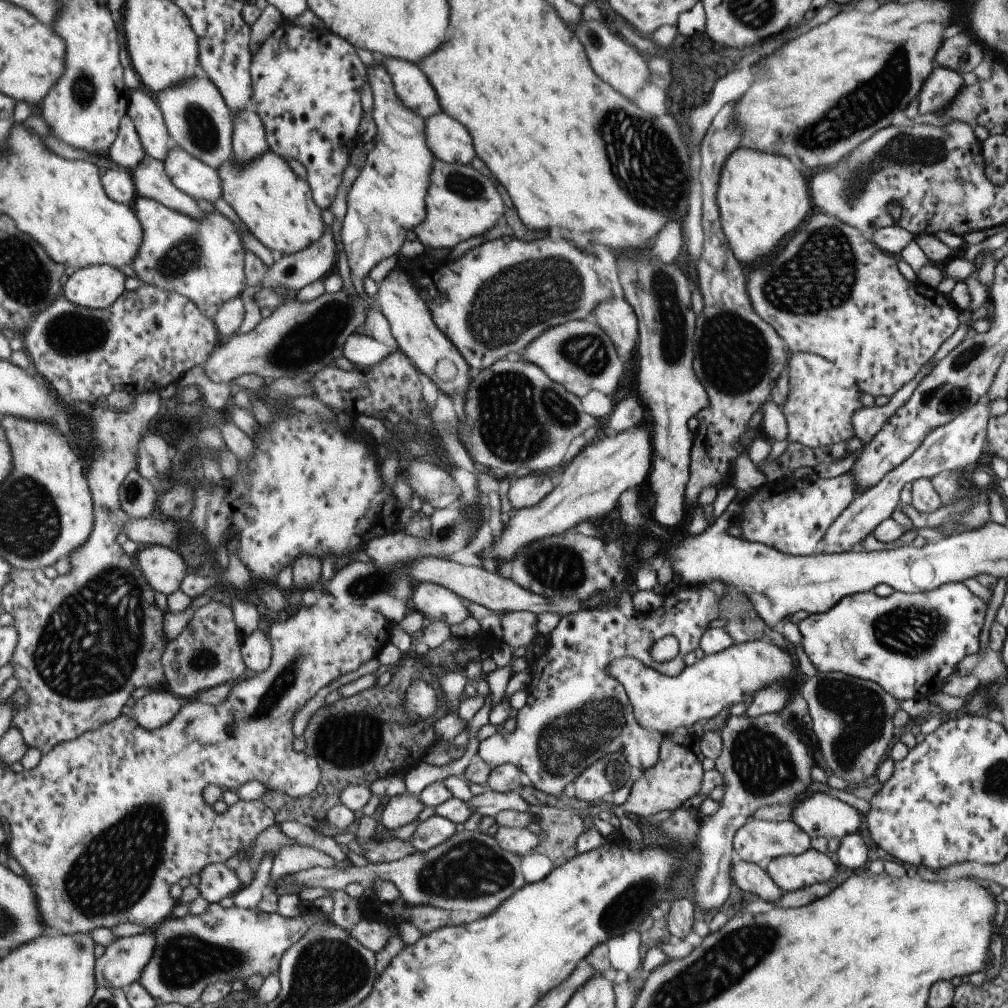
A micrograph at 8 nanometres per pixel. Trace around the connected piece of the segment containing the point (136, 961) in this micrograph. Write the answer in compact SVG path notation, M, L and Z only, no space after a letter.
M150 930L132 937L117 937L108 944L93 966L95 986L120 988L138 980L153 954L155 940Z

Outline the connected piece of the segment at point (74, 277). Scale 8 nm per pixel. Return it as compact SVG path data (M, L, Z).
M95 264L74 270L62 286L62 294L69 302L83 308L107 308L125 291L124 280L119 268Z

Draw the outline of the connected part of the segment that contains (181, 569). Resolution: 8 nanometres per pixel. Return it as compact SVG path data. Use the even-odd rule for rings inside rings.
M149 545L139 549L135 560L145 582L154 592L167 597L179 589L186 572L181 554L161 545Z

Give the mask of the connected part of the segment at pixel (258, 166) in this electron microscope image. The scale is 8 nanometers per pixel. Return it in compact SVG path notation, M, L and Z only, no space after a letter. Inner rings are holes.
M267 150L245 166L237 166L235 160L229 158L215 172L221 180L221 198L243 222L248 232L275 256L299 252L321 238L321 210L311 200L307 181L296 176L276 154Z

